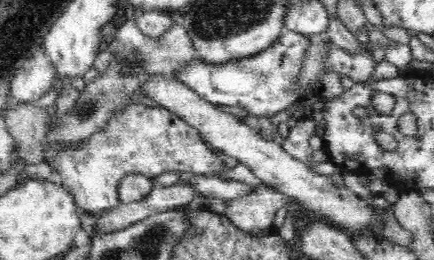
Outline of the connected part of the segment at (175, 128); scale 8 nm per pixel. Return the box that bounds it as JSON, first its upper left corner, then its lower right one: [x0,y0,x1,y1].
[49,103,225,215]

